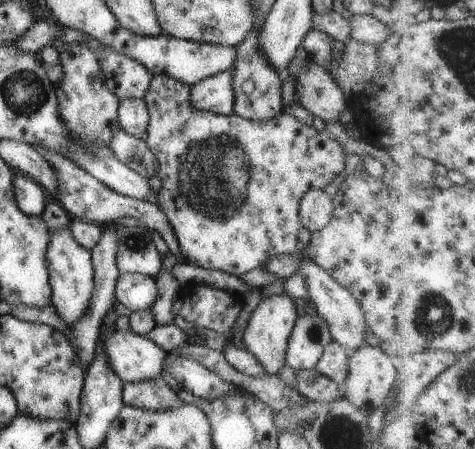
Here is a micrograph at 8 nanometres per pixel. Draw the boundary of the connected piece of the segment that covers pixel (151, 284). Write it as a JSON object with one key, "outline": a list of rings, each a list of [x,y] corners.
{"outline":[[[118,273],[114,286],[114,297],[130,312],[150,309],[157,300],[154,277],[139,273]]]}

